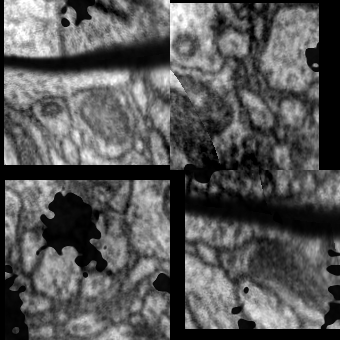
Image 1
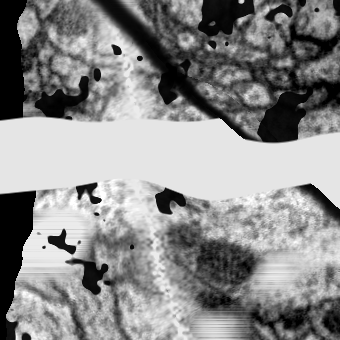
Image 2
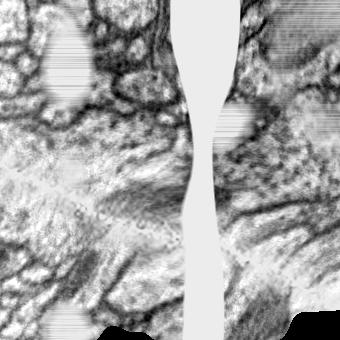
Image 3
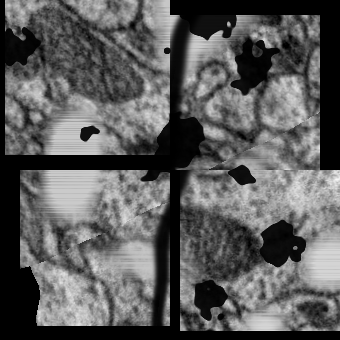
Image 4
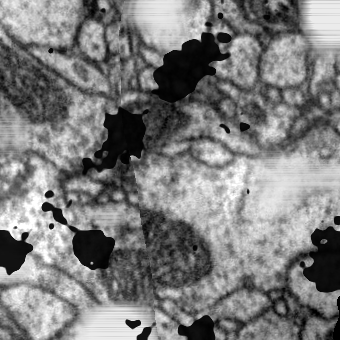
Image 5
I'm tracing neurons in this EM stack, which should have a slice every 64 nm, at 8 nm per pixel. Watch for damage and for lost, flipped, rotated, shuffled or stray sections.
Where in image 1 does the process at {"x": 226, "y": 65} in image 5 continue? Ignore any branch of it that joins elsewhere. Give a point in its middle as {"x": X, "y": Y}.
{"x": 61, "y": 270}

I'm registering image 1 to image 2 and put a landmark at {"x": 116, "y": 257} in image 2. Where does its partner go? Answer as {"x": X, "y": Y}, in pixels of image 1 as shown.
{"x": 232, "y": 252}

